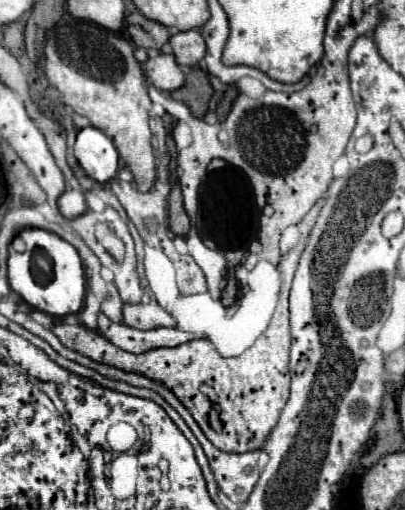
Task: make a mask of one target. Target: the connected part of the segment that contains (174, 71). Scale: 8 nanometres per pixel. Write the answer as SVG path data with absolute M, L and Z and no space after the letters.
M159 53L143 65L145 77L161 91L175 91L183 87L185 75L171 53Z

